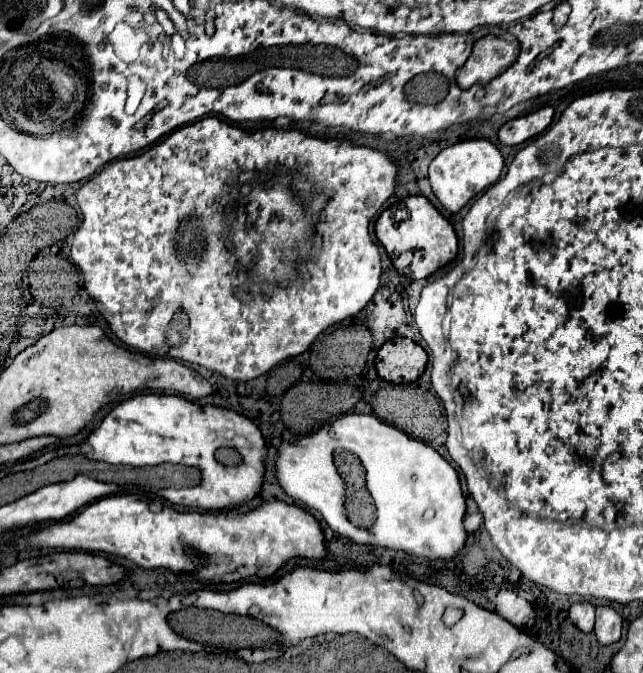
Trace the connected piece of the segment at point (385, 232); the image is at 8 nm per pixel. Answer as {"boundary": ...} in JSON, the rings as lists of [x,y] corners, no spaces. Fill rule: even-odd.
{"boundary":[[[407,196],[401,202],[387,208],[375,224],[375,236],[385,246],[397,272],[407,276],[409,280],[429,278],[439,268],[455,260],[459,250],[457,234],[453,226],[423,196]]]}

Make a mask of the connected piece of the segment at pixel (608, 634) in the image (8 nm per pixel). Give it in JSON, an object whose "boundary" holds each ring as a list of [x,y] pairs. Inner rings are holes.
{"boundary":[[[599,606],[597,608],[597,620],[595,620],[595,636],[599,644],[609,646],[621,638],[623,632],[623,620],[611,606]]]}

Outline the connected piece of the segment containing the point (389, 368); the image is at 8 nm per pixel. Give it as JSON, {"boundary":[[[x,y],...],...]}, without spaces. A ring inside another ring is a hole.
{"boundary":[[[393,338],[385,342],[375,358],[377,374],[393,384],[415,382],[427,364],[425,350],[409,338]]]}

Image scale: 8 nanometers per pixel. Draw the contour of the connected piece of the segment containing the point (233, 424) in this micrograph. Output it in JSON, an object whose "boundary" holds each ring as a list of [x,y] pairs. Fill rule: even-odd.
{"boundary":[[[137,394],[119,406],[115,406],[95,428],[89,438],[81,444],[81,454],[91,460],[103,460],[107,464],[133,464],[133,466],[155,466],[163,462],[187,464],[201,470],[203,480],[195,488],[167,488],[163,498],[177,506],[199,508],[209,512],[231,510],[261,492],[267,448],[261,430],[245,416],[217,408],[199,406],[183,396],[165,394]],[[221,446],[237,448],[243,456],[239,466],[223,466],[215,460],[215,450]]]}

